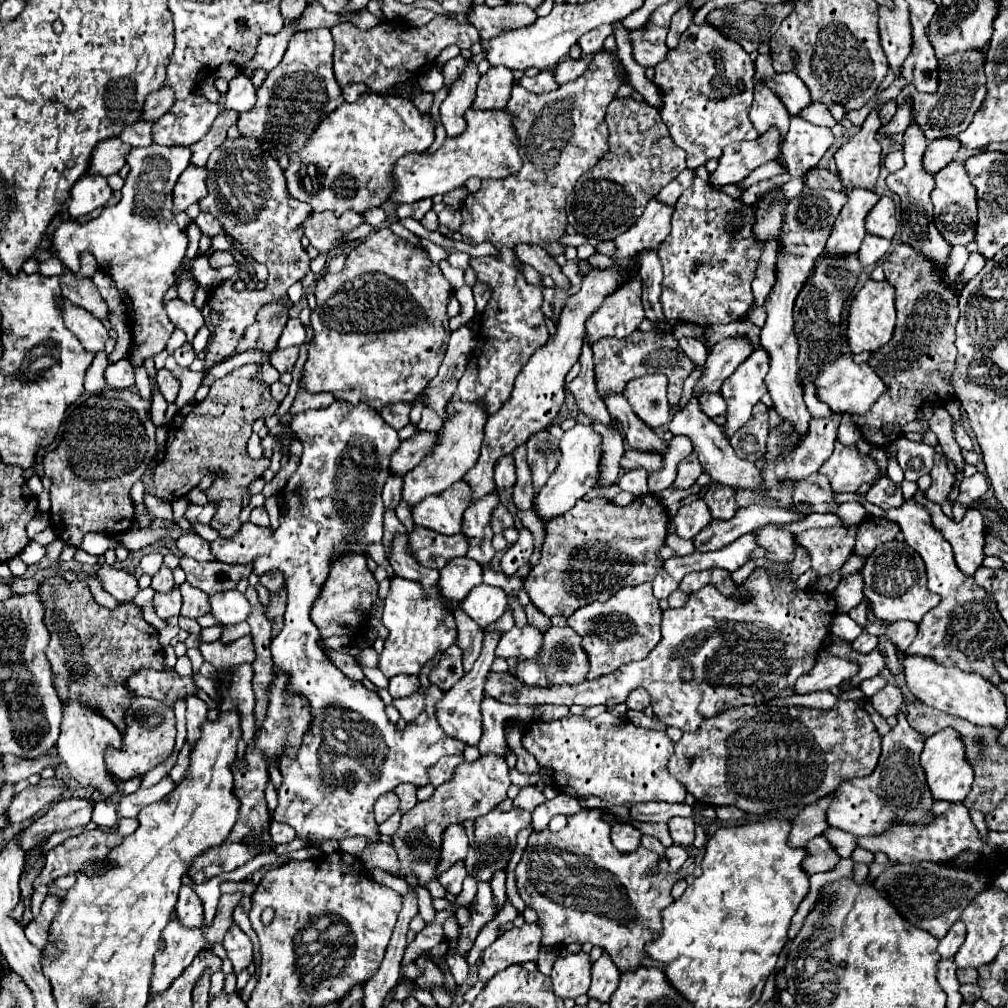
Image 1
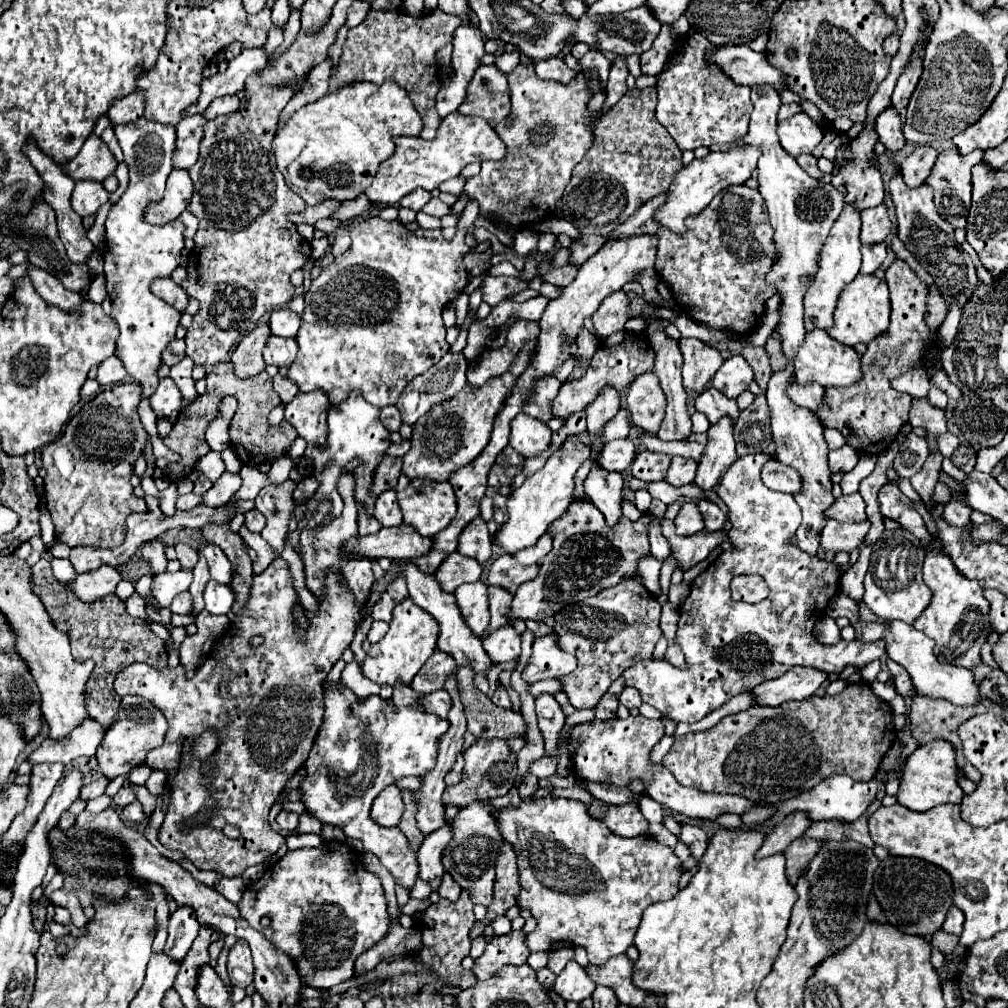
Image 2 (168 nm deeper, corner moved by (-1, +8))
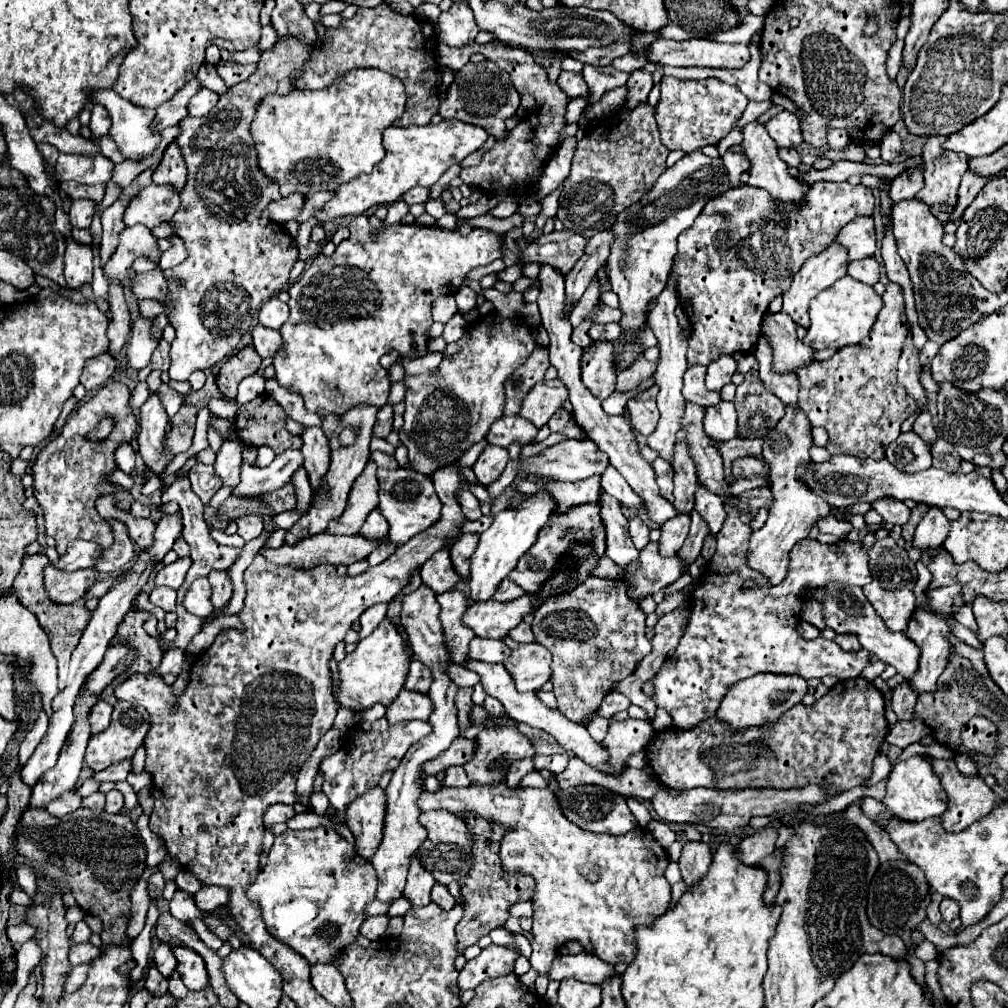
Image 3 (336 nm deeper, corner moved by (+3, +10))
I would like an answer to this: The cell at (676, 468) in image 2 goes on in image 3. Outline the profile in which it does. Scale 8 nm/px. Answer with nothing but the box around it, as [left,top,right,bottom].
[653,458,675,502]

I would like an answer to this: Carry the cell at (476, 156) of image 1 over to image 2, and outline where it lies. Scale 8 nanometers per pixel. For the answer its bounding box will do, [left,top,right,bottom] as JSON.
[365,112,505,204]

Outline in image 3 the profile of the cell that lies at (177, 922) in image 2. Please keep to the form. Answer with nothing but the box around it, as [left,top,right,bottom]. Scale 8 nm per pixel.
[153,942,177,978]

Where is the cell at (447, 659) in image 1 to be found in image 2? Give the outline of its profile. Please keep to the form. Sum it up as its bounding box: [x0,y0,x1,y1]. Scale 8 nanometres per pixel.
[411,652,457,694]

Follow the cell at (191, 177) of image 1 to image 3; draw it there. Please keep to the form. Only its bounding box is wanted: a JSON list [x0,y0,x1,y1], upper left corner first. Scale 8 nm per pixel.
[123,184,181,228]

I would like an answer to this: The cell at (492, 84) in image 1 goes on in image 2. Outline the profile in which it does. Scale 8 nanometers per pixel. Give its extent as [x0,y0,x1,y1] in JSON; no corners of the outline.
[457,64,511,128]

